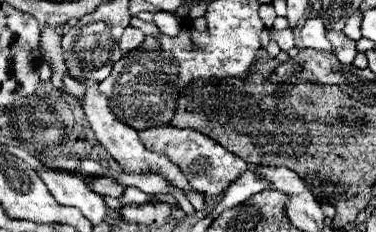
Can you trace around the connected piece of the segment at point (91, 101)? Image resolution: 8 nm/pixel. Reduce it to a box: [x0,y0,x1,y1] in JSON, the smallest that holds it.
[82,81,190,191]

